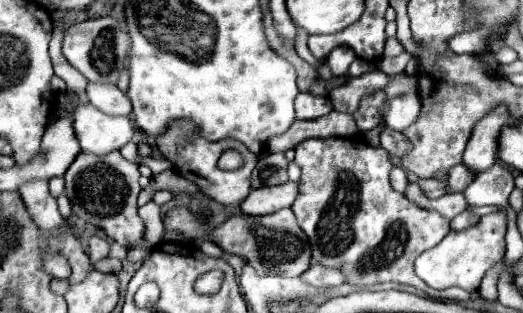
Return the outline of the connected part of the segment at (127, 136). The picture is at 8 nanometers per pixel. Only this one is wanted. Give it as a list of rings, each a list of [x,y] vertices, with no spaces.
[[[82,104],[74,112],[76,138],[84,152],[108,154],[120,150],[134,136],[134,126],[126,116],[108,116],[90,104]]]

